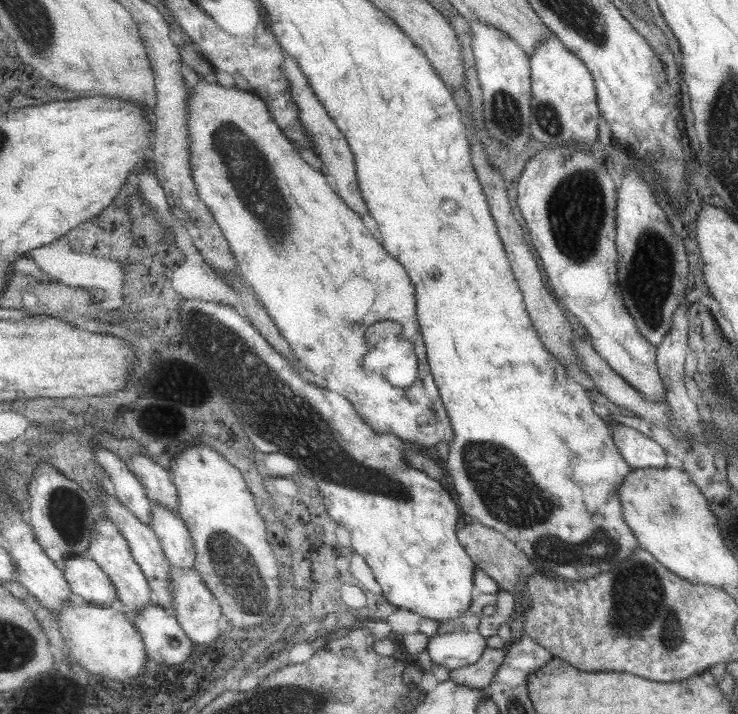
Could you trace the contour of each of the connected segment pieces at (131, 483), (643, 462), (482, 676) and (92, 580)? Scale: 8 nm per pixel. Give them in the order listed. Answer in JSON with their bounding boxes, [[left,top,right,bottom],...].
[[97,448,155,526],[611,422,666,468],[449,647,505,690],[64,554,120,608]]

